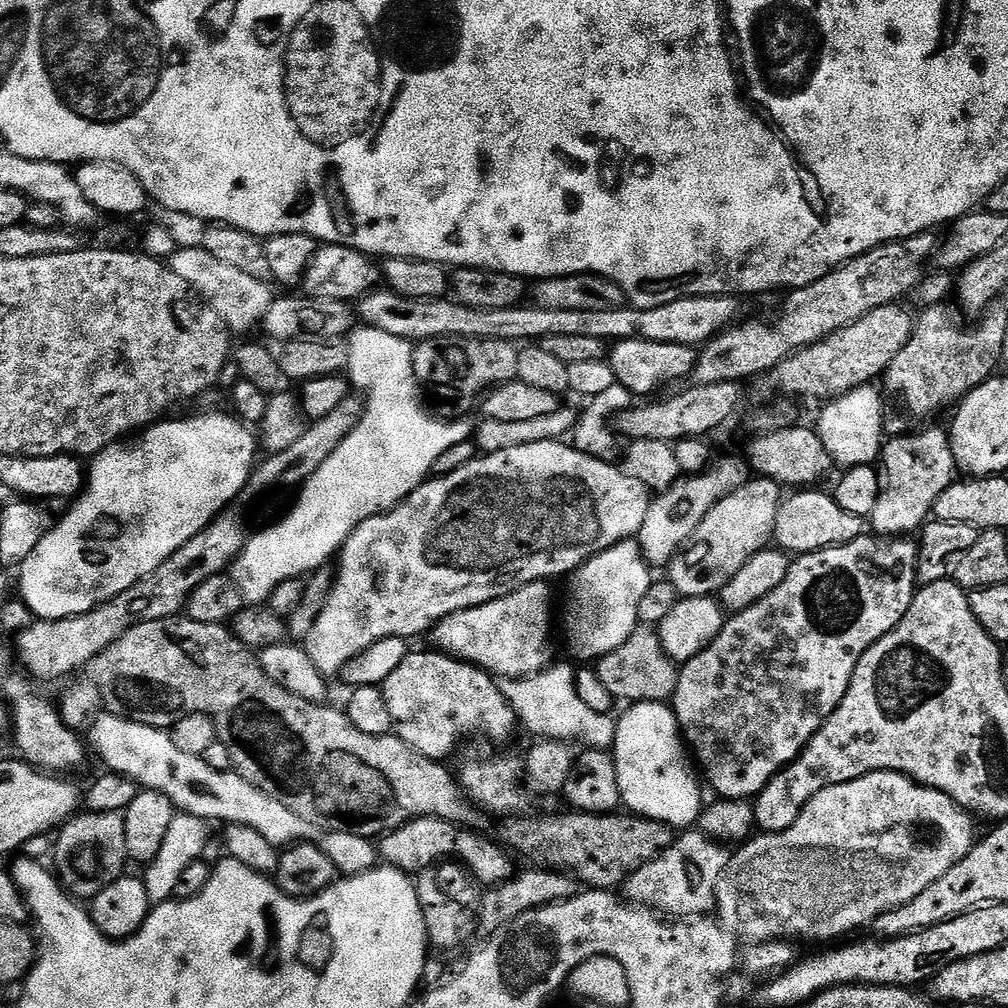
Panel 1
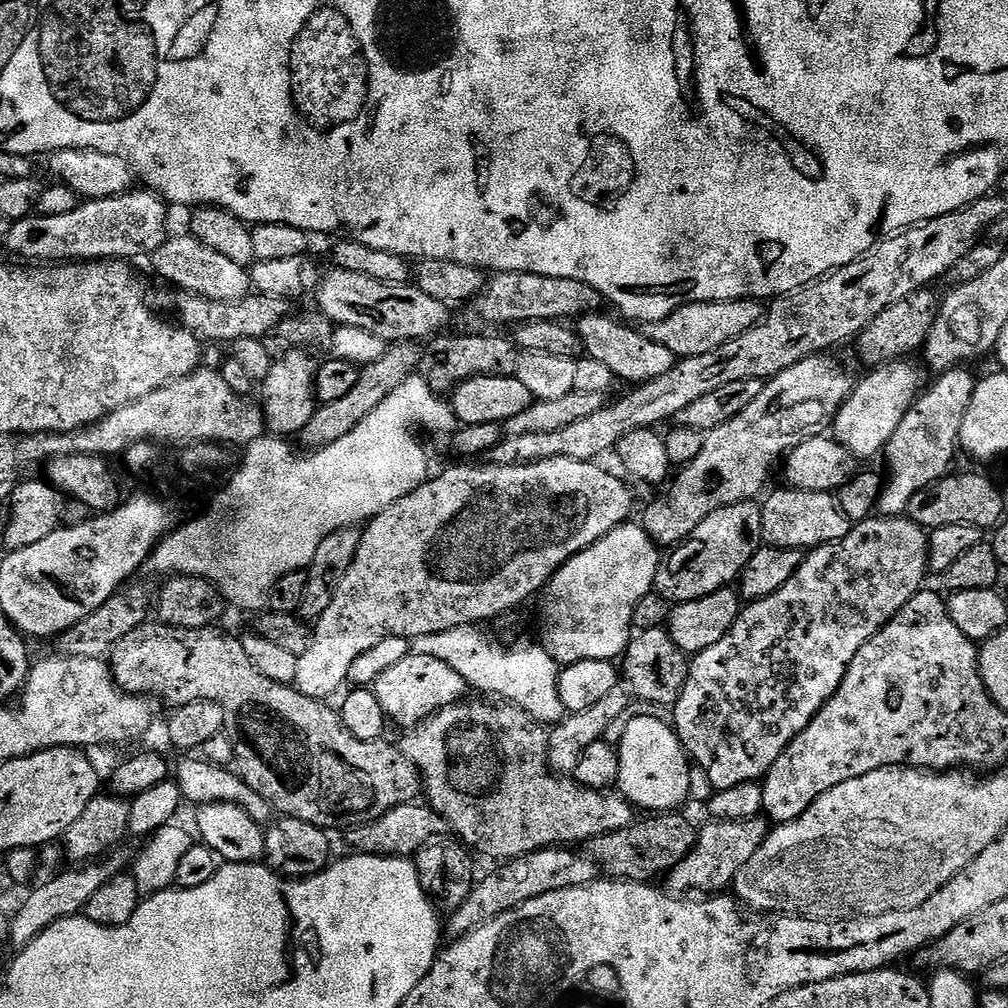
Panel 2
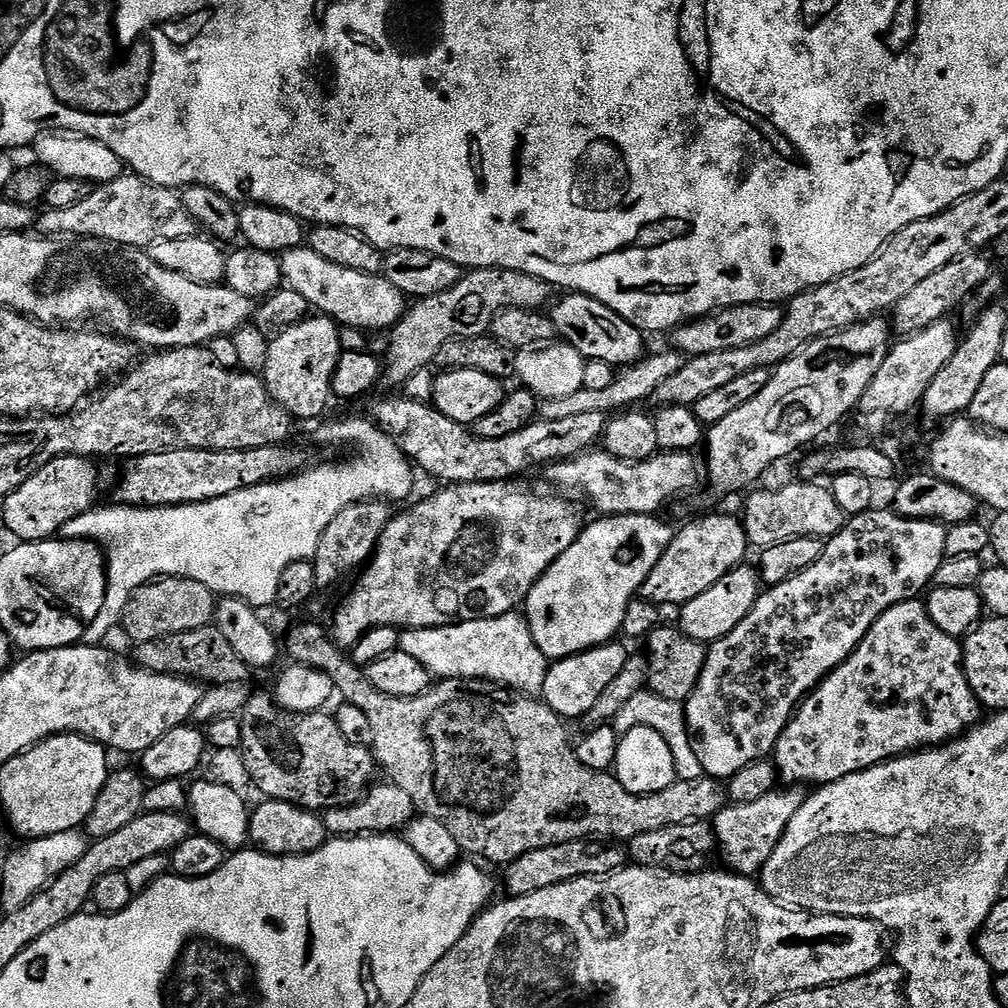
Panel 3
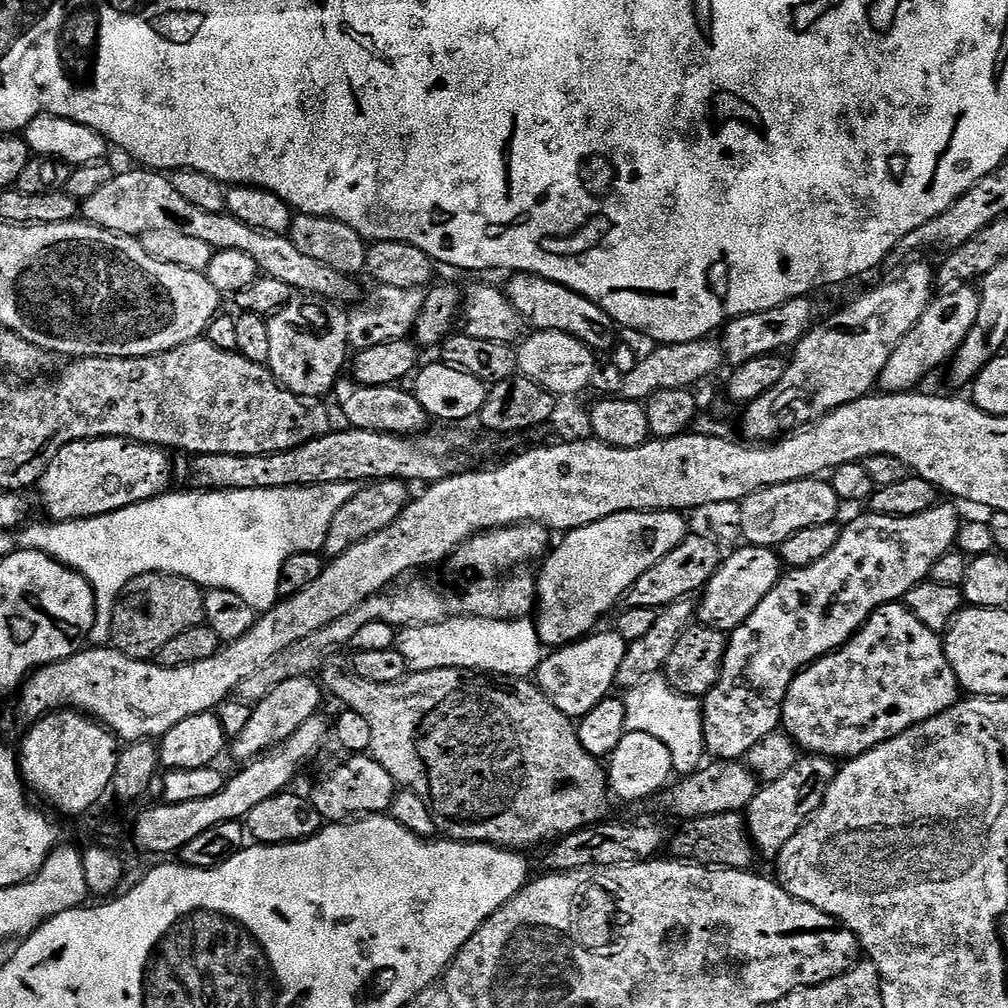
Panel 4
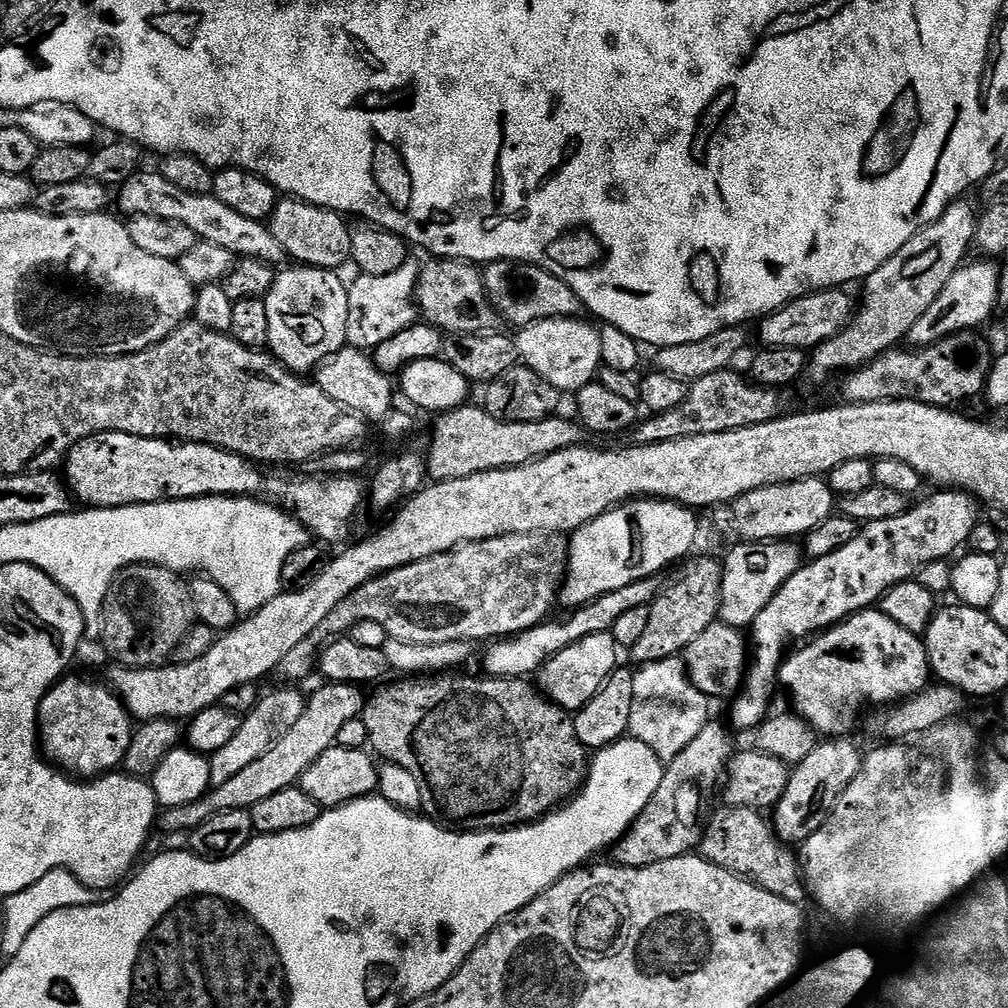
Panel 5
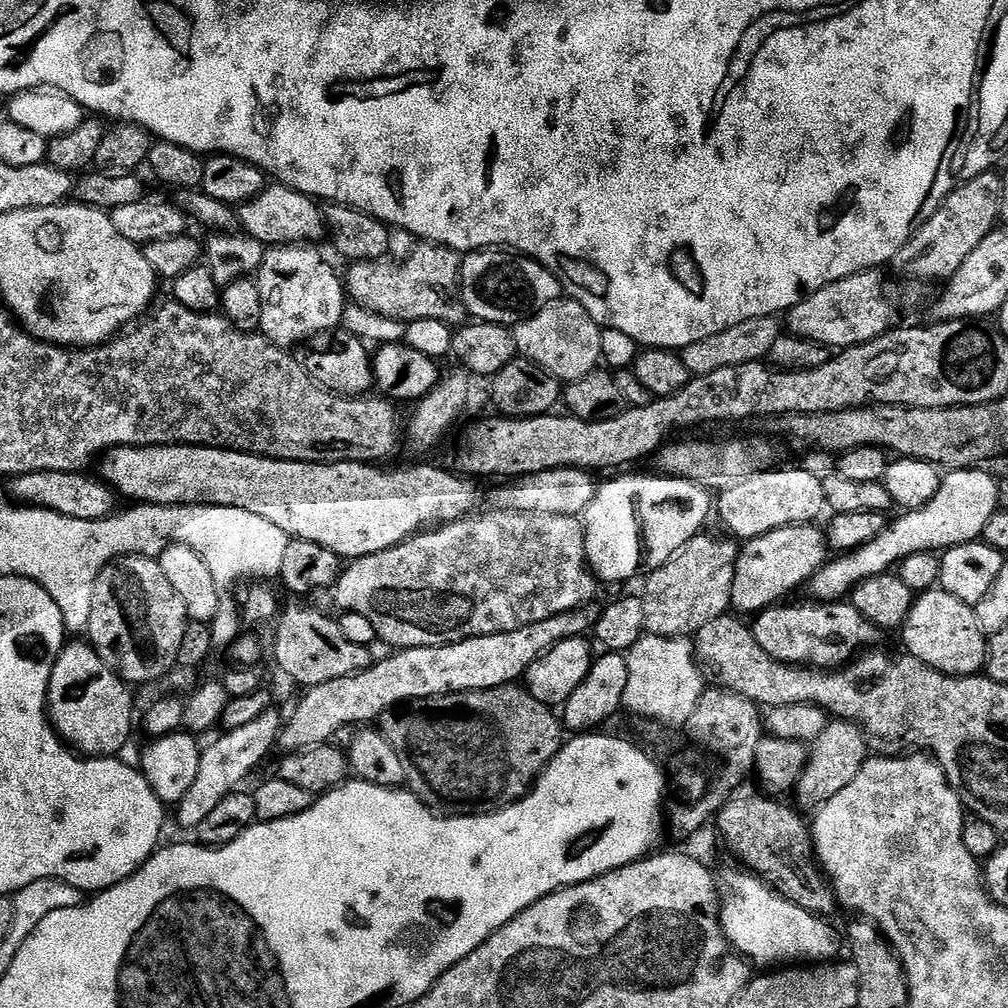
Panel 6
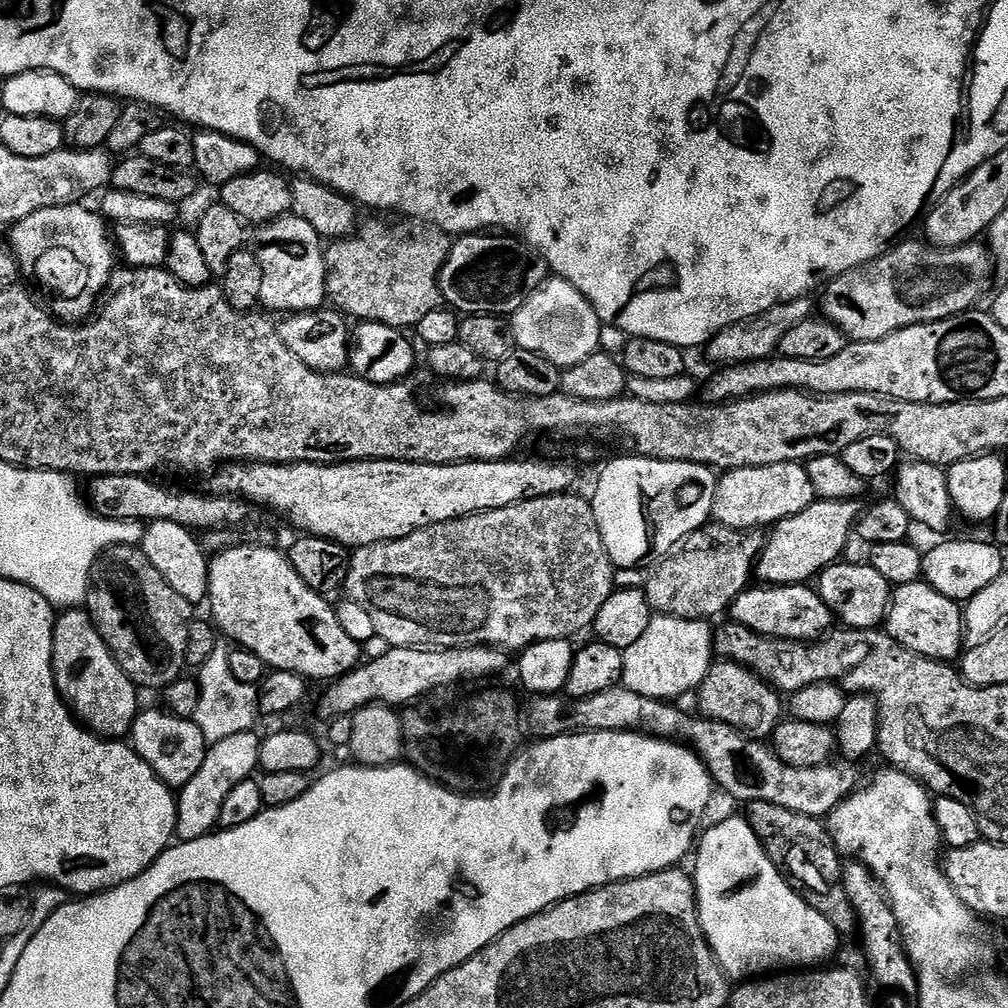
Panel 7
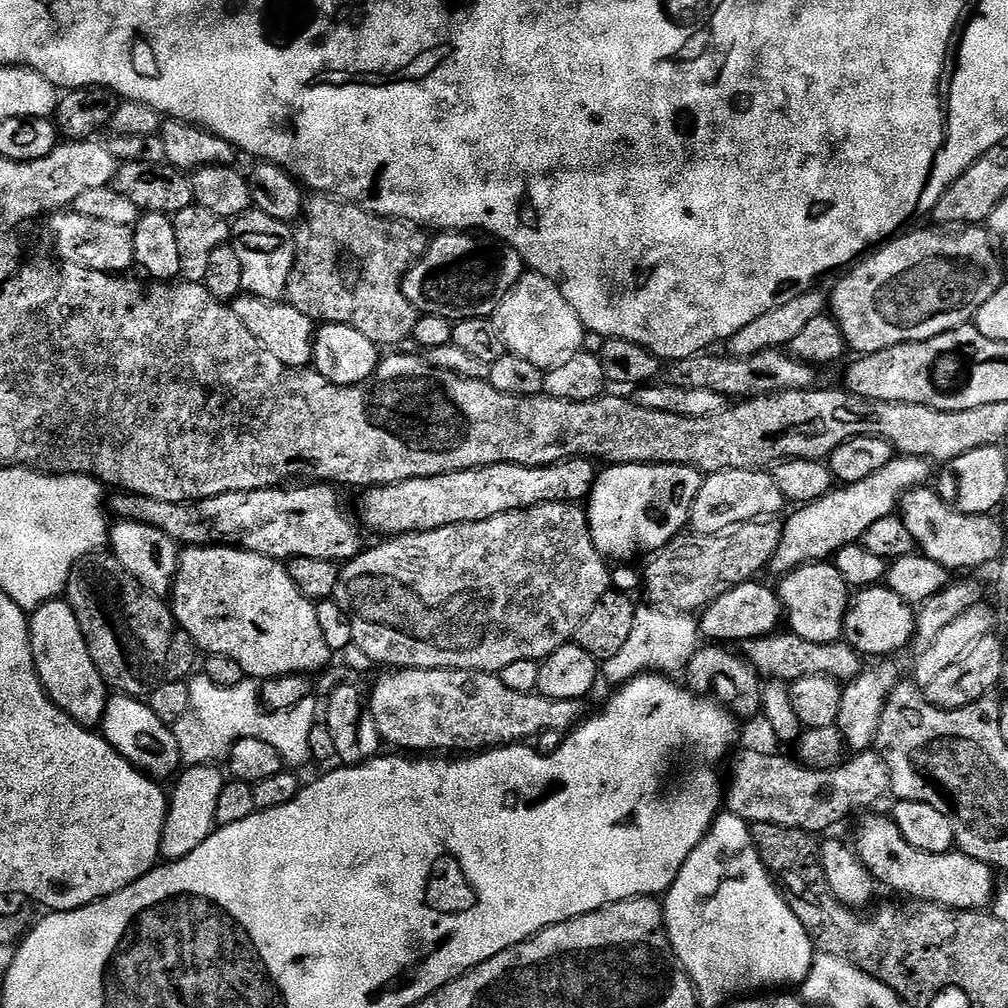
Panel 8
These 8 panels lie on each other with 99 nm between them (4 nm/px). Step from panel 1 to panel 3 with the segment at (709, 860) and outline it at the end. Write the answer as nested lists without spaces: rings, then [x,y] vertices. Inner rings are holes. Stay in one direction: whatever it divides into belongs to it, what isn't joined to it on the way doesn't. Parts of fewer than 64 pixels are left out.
[[[784,786],[749,804],[729,802],[711,821],[712,829],[716,831],[719,859],[724,859],[723,867],[737,876],[755,877],[766,862],[770,862],[770,854],[774,854],[782,834],[786,834],[786,826],[790,826],[790,818],[802,810],[805,799],[803,787]]]

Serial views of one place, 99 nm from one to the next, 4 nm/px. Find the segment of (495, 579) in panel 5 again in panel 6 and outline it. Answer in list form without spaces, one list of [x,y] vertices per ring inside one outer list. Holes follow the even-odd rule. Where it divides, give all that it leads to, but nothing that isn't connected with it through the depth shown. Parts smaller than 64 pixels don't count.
[[[494,510],[490,516],[473,514],[462,520],[455,520],[452,524],[433,527],[431,530],[421,531],[411,540],[404,540],[390,550],[382,550],[378,554],[363,556],[351,561],[341,571],[340,579],[334,585],[336,604],[341,613],[353,612],[362,614],[362,618],[370,621],[374,626],[377,637],[392,644],[393,649],[425,648],[426,646],[446,646],[457,644],[466,638],[478,638],[486,634],[502,634],[510,630],[518,630],[522,626],[530,626],[534,622],[546,622],[546,618],[554,618],[558,614],[566,614],[570,610],[580,608],[584,604],[593,603],[597,599],[596,587],[598,581],[588,567],[586,554],[586,538],[584,526],[580,516],[567,516],[566,514],[534,514],[533,512],[506,512]]]

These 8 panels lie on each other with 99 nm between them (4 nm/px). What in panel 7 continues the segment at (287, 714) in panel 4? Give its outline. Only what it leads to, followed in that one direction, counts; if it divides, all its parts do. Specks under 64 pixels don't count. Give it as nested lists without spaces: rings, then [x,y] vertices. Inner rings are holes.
[[[252,730],[234,734],[205,751],[198,774],[194,774],[194,778],[190,778],[190,782],[186,782],[186,786],[178,792],[175,835],[181,841],[197,840],[209,835],[217,827],[226,794],[230,794],[238,782],[249,779],[252,771],[257,771],[261,737],[255,734]]]

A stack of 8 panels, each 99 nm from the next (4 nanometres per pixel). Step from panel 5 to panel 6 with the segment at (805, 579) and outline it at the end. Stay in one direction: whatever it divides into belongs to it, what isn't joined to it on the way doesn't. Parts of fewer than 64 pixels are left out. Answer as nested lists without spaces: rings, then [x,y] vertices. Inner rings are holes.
[[[975,467],[957,468],[949,471],[941,479],[937,493],[934,494],[934,498],[930,498],[928,504],[900,514],[896,521],[892,520],[872,541],[863,541],[859,548],[853,548],[829,559],[811,578],[810,589],[812,588],[813,594],[816,595],[813,597],[820,602],[840,602],[852,593],[859,584],[875,576],[885,575],[889,570],[895,569],[900,561],[910,558],[910,554],[918,554],[919,552],[940,554],[954,546],[977,543],[983,537],[987,524],[1002,503],[997,477],[994,478],[990,473],[984,471],[988,470]]]

